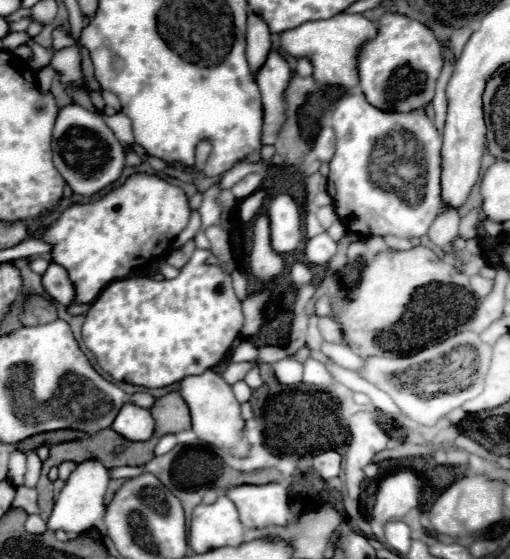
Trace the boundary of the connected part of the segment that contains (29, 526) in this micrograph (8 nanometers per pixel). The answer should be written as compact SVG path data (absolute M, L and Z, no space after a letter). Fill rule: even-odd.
M32 514L32 516L28 516L28 520L26 520L26 530L28 530L30 534L42 534L42 532L46 532L46 522L44 522L40 516Z

